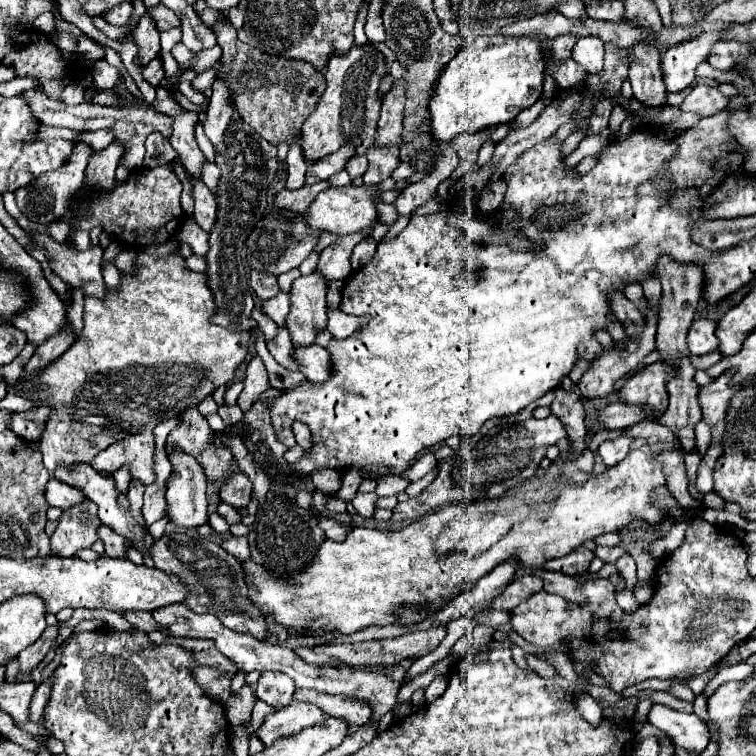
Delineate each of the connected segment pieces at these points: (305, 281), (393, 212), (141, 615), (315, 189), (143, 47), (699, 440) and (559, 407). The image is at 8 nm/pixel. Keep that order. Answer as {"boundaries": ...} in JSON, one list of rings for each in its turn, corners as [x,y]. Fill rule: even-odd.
{"boundaries":[[[[318,272],[300,276],[292,284],[292,310],[286,318],[286,328],[292,334],[294,346],[316,344],[318,332],[326,330],[326,282]]],[[[382,201],[378,202],[378,221],[388,226],[392,226],[398,219],[399,214],[393,204],[387,204]]],[[[124,612],[124,618],[132,622],[134,628],[142,630],[142,632],[152,632],[152,630],[160,630],[160,626],[154,622],[154,618],[150,616],[150,612]]],[[[318,182],[318,184],[304,184],[298,190],[280,190],[274,198],[274,206],[276,208],[286,208],[286,210],[294,210],[294,212],[306,212],[306,206],[310,206],[310,202],[316,198],[318,192],[326,190],[330,184],[328,182]]],[[[148,12],[140,18],[140,22],[138,22],[136,30],[134,30],[134,40],[140,46],[138,56],[144,58],[142,66],[148,64],[152,58],[156,58],[160,54],[160,32],[154,26],[154,20],[150,18]]],[[[700,420],[696,424],[696,448],[698,448],[698,454],[703,456],[704,452],[708,450],[708,446],[710,446],[710,426],[704,420]]],[[[562,388],[556,390],[556,398],[550,404],[552,412],[560,418],[560,422],[566,426],[568,440],[574,442],[574,456],[578,456],[584,450],[584,406],[576,392],[564,392]]]]}

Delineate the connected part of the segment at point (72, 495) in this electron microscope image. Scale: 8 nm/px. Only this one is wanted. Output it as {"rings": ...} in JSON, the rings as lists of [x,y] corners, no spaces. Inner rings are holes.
{"rings":[[[50,480],[46,484],[46,502],[50,506],[68,510],[70,506],[78,506],[78,504],[86,502],[86,496],[74,486],[68,486],[68,484],[60,482],[60,480]]]}

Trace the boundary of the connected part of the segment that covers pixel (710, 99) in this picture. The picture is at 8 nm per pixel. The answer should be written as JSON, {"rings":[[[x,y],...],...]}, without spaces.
{"rings":[[[700,84],[694,86],[694,90],[686,96],[682,102],[682,110],[696,112],[700,116],[712,116],[728,108],[728,98],[724,98],[718,90],[700,90]]]}

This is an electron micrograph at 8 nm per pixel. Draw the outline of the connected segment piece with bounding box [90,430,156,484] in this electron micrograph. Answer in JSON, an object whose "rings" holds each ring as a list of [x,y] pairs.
{"rings":[[[142,430],[140,434],[128,436],[106,450],[102,450],[94,460],[92,468],[98,472],[116,472],[122,464],[130,466],[130,474],[144,484],[156,480],[154,476],[154,434]]]}

